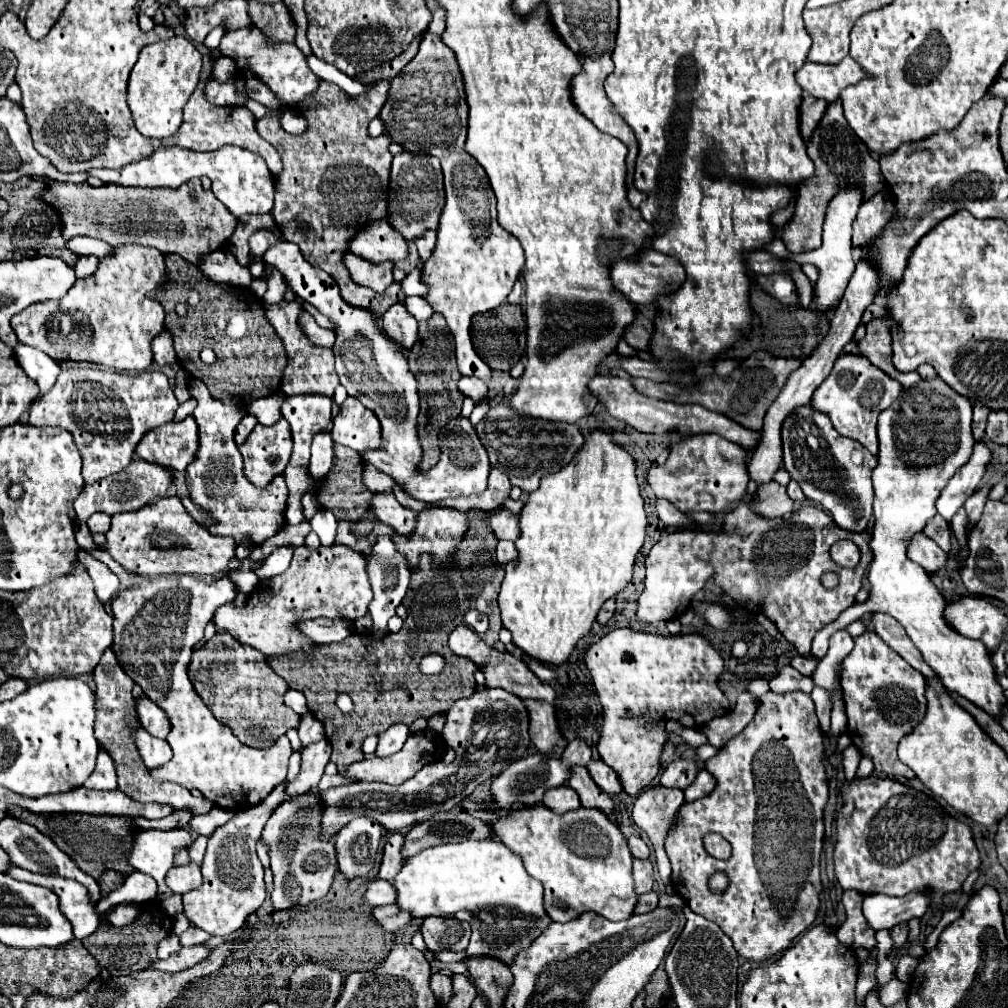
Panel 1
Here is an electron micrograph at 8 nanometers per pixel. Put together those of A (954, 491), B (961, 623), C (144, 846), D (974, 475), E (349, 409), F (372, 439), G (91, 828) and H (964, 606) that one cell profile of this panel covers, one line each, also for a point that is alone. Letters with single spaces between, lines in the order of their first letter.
A D
B H
C
E F
G

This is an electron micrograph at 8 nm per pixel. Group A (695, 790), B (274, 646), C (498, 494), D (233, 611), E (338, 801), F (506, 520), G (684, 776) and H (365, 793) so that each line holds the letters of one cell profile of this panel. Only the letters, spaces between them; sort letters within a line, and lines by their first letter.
A
B D
C
E H
F
G

